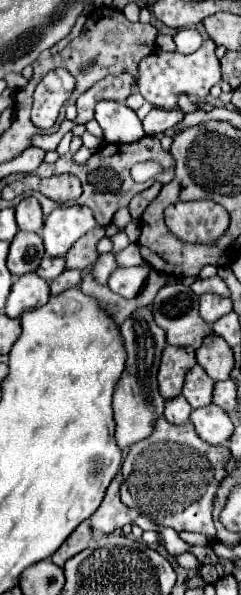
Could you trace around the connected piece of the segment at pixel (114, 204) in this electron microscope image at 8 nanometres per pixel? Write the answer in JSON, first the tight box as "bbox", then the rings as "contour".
{"bbox":[30,137,174,227],"contour":[[[74,137],[74,139],[72,139],[72,145],[70,145],[70,151],[68,151],[64,157],[60,157],[54,165],[42,163],[42,165],[40,165],[38,169],[34,169],[30,175],[38,175],[38,177],[52,177],[52,175],[60,175],[60,173],[76,175],[76,177],[82,181],[82,187],[84,187],[84,193],[80,195],[78,205],[90,207],[90,209],[94,211],[96,221],[98,221],[102,227],[110,225],[112,215],[114,215],[120,207],[128,207],[130,199],[132,199],[136,193],[148,189],[148,187],[154,183],[154,179],[150,179],[150,181],[146,181],[146,183],[136,183],[136,181],[130,177],[132,165],[142,163],[142,161],[154,161],[154,163],[160,163],[162,169],[164,169],[164,173],[168,173],[168,175],[170,175],[170,169],[174,167],[174,161],[172,161],[170,153],[168,153],[168,151],[162,151],[160,141],[158,141],[156,137],[142,137],[140,141],[136,141],[136,143],[126,143],[126,145],[112,145],[112,143],[108,143],[108,145],[104,145],[100,151],[96,151],[84,165],[76,165],[76,163],[72,161],[72,155],[74,155],[76,149],[80,149],[80,145],[82,145],[82,139],[80,139],[80,137]]]}

